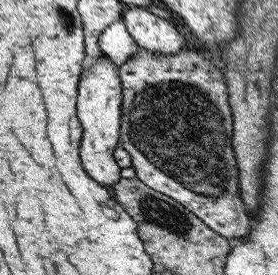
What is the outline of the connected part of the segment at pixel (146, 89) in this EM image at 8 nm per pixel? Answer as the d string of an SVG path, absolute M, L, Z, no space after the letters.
M184 46L169 55L137 47L135 55L119 66L117 74L122 96L118 145L129 154L134 177L181 204L227 239L230 247L241 243L251 218L239 197L237 163L231 148L232 114L222 67L191 47Z

